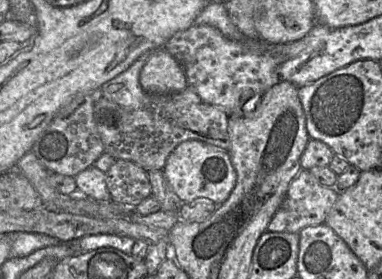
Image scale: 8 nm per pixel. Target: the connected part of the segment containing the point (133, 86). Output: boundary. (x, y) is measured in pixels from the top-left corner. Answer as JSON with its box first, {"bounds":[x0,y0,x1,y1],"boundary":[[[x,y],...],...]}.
{"bounds":[101,53,151,111],"boundary":[[[145,53],[125,72],[104,84],[101,89],[103,97],[127,111],[138,109],[147,95],[140,84],[140,73],[151,53]]]}

